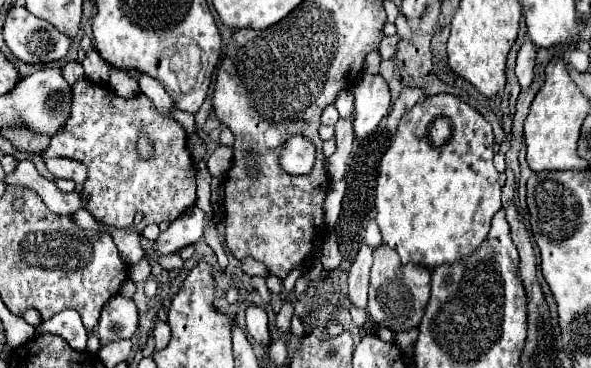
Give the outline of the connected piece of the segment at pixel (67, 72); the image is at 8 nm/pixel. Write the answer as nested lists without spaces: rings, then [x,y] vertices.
[[[76,61],[66,63],[62,69],[64,69],[64,77],[66,77],[66,81],[68,81],[70,85],[74,85],[78,79],[84,77],[84,69],[82,69],[82,65],[76,63]]]

